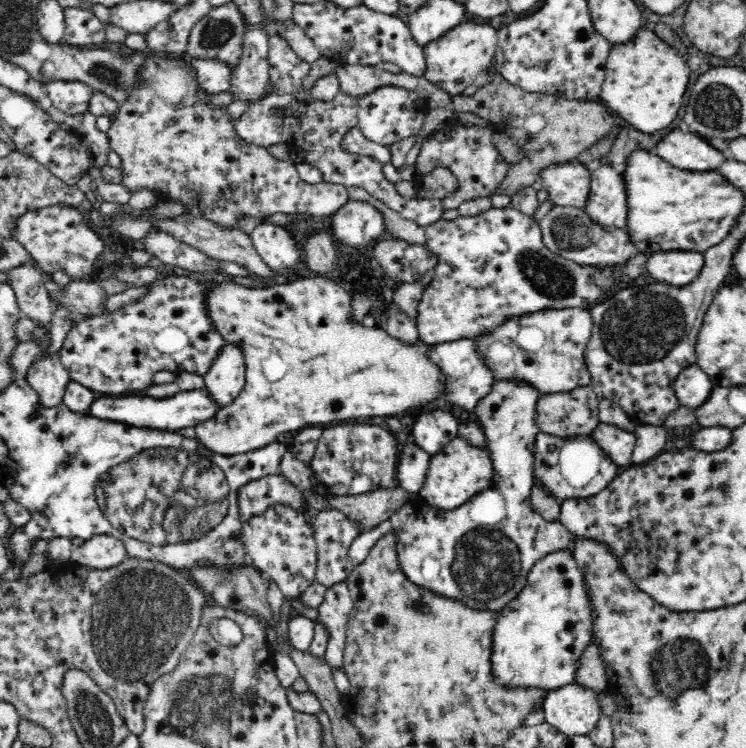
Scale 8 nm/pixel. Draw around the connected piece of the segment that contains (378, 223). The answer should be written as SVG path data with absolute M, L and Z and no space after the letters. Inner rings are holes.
M348 200L332 217L332 228L337 243L366 246L378 240L385 230L382 213L365 200Z

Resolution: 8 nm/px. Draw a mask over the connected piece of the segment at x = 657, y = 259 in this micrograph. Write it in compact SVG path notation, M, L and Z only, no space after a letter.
M661 251L647 258L645 270L660 283L682 287L700 276L704 262L700 252Z

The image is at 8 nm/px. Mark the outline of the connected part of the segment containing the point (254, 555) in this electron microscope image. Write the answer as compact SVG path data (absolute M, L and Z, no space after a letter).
M286 505L271 506L266 512L263 512L263 515L255 517L248 522L243 522L244 530L241 532L241 539L250 562L264 575L274 580L285 597L300 597L304 590L315 581L316 543L314 543L312 527L307 524L302 510L297 511Z

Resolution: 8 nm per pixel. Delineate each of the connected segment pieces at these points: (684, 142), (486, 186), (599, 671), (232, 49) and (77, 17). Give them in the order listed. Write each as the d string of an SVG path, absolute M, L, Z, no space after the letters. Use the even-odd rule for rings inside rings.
M678 130L670 131L658 144L658 156L672 166L684 168L684 170L714 170L728 158L726 153L710 146L696 134L684 134Z
M471 125L454 126L448 132L442 132L440 127L434 131L434 134L432 133L432 136L426 136L422 140L420 152L414 164L417 177L427 175L436 166L443 166L451 170L459 184L454 192L438 199L444 209L457 209L463 202L484 197L492 198L494 194L497 194L497 188L513 165L504 160L500 151L496 149L492 141L492 133L493 130L488 127Z
M594 641L582 653L575 682L601 692L607 691L608 679L607 664L602 658L600 644Z
M232 1L216 6L206 15L202 16L196 24L191 28L190 36L188 36L187 54L193 59L216 59L220 62L228 64L230 67L235 67L240 62L242 56L243 41L244 41L244 17L240 15L238 7Z
M65 7L63 11L65 14L64 44L76 47L104 44L106 24L100 21L90 8Z

